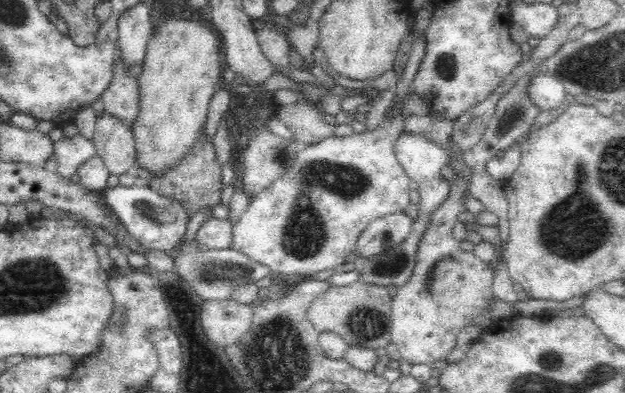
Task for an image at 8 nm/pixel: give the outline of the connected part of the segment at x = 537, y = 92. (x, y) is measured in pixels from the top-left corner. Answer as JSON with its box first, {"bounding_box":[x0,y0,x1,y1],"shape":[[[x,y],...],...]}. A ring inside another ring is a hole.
{"bounding_box":[528,74,567,110],"shape":[[[537,74],[533,77],[528,94],[539,110],[561,107],[567,95],[564,85],[549,74]]]}

